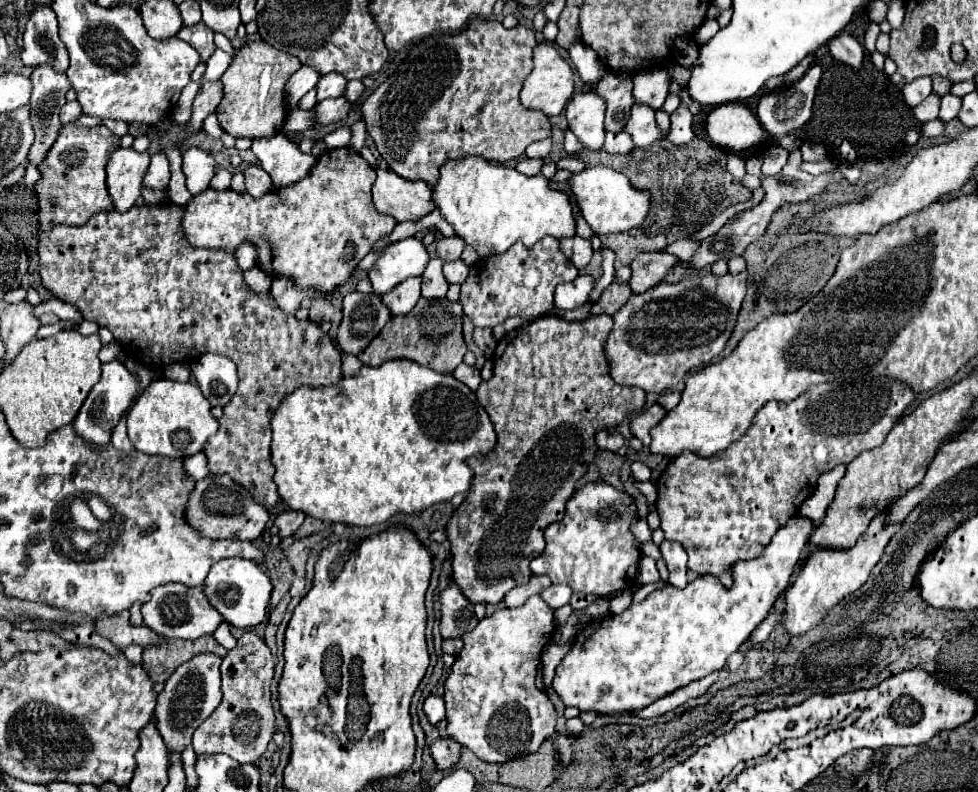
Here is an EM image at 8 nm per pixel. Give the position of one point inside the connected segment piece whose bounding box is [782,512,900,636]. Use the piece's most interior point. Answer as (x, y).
(827, 576)

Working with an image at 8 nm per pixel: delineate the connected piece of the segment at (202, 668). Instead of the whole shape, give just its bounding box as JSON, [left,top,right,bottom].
[156,652,222,754]

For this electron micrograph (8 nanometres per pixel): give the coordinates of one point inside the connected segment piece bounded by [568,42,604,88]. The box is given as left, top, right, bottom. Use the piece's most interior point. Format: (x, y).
(586, 61)

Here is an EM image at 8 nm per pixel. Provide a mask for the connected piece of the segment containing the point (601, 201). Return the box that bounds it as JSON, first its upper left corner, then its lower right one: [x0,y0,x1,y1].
[570,166,650,234]

